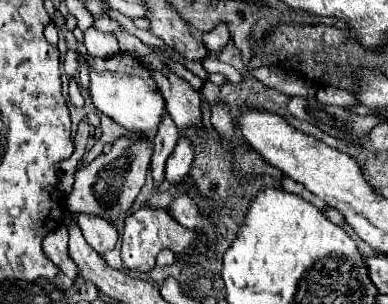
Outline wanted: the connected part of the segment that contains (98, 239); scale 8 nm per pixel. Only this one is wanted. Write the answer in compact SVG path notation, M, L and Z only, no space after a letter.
M73 215L85 235L85 241L99 253L105 255L117 243L117 229L97 215Z

